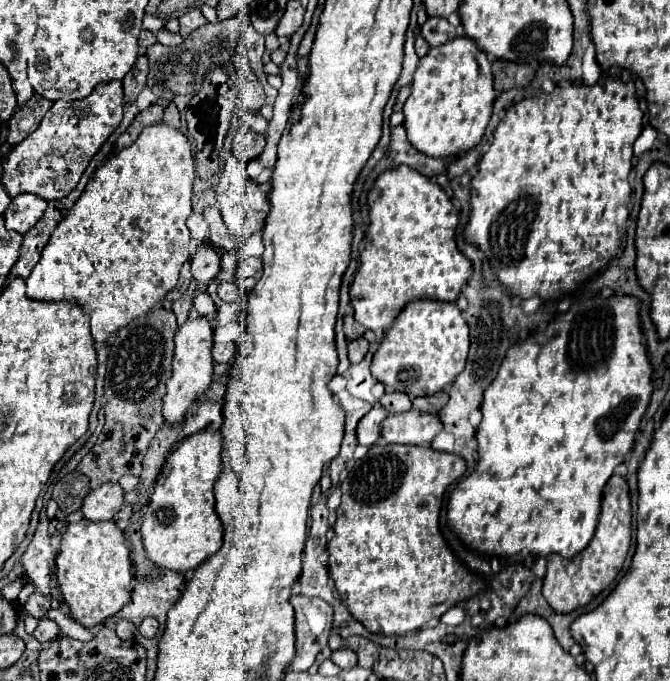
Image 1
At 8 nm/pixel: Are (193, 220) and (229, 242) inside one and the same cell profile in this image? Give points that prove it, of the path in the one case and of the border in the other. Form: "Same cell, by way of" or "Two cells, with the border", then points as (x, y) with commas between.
Two cells, with the border (203, 214), (209, 229), (208, 241)

